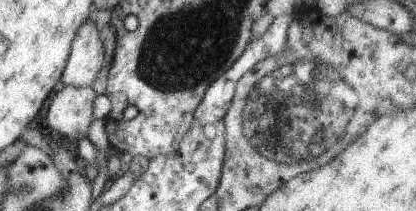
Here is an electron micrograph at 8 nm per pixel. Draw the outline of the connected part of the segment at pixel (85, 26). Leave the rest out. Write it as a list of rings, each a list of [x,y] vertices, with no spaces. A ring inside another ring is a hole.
[[[87,18],[75,33],[60,81],[74,87],[90,86],[105,63],[103,59],[104,50],[99,40],[99,31]]]

